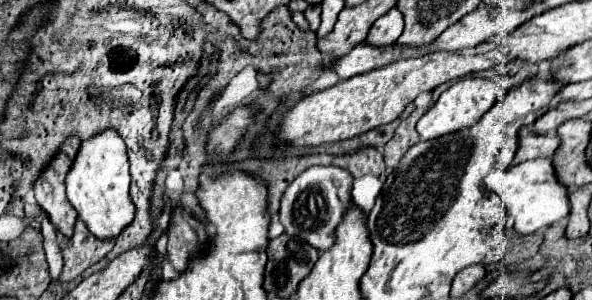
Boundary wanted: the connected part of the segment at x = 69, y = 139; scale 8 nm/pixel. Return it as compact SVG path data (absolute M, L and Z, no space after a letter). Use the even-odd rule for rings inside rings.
M66 136L56 156L48 162L42 174L34 180L34 192L40 208L50 216L52 224L58 226L62 234L72 234L76 210L66 198L64 192L64 176L72 164L72 156L76 156L80 148L78 136Z

